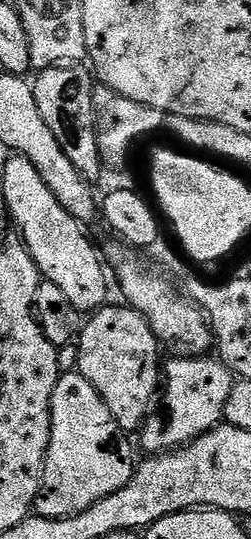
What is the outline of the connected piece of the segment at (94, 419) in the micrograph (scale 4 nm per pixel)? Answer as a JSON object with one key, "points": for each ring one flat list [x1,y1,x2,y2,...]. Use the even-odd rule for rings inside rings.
{"points":[[79,372,61,374,52,397,52,427,35,513,41,518,69,518,86,512,98,500,126,488,134,462,124,451,125,431,110,416,94,384]]}

